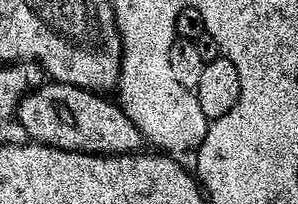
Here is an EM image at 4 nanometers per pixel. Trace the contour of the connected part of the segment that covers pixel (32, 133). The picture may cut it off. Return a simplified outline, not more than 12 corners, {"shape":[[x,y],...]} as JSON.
{"shape":[[48,82],[19,106],[27,139],[81,155],[133,155],[118,102]]}

